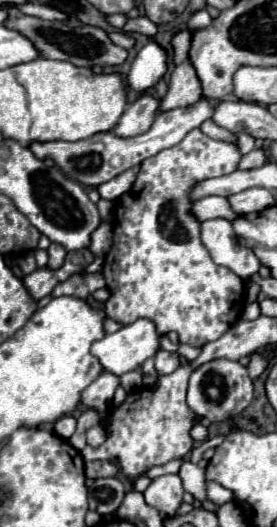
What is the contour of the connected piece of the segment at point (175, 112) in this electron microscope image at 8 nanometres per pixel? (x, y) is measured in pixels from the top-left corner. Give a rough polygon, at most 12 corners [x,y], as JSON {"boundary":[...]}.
{"boundary":[[201,99],[161,111],[147,133],[33,143],[73,181],[97,187],[175,147],[211,115]]}

